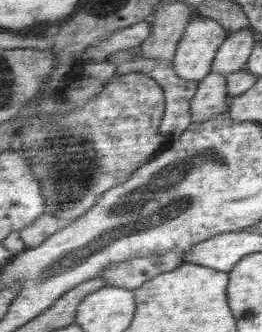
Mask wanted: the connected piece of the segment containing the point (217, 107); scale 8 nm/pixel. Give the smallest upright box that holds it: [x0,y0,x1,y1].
[190,72,228,123]

